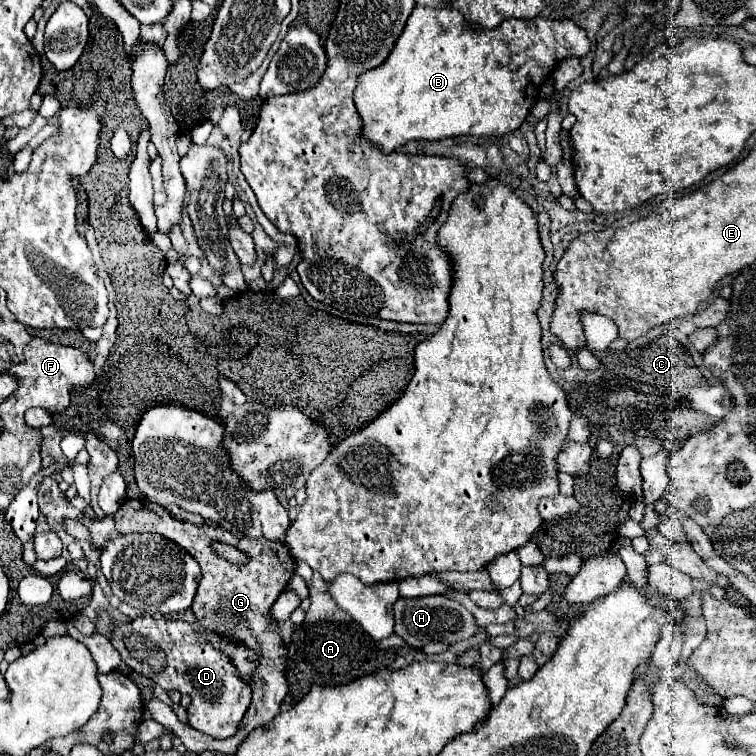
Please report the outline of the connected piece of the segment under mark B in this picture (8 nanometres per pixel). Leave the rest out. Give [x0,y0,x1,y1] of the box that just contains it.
[355,6,591,154]

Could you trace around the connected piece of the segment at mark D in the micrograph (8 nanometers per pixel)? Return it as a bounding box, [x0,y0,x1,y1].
[95,610,251,738]

